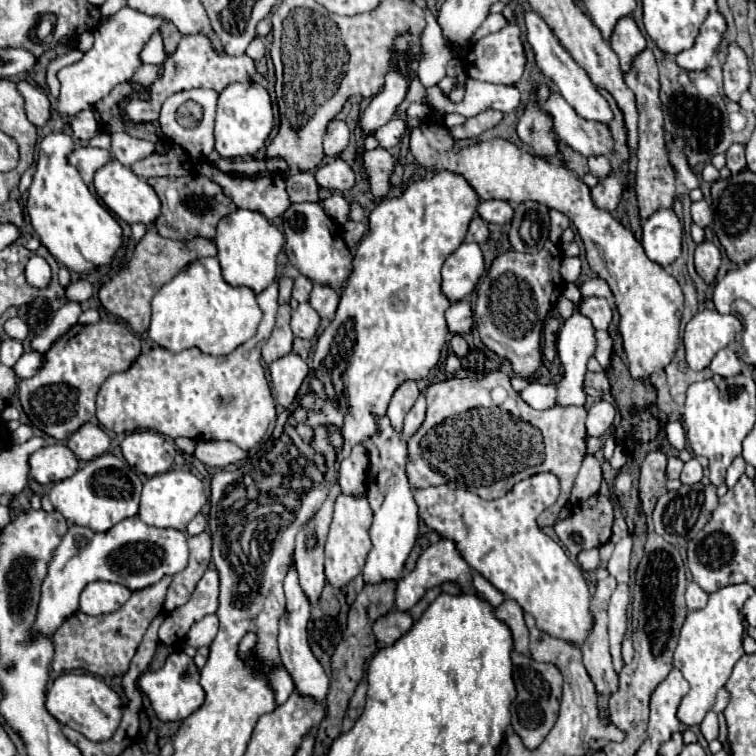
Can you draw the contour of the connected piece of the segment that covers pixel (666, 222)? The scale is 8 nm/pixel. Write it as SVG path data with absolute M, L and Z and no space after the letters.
M659 209L643 223L641 243L651 261L667 267L681 255L683 225L673 209Z

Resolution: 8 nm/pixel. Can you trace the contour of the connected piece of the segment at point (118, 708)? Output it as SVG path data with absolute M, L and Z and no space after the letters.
M63 673L53 685L47 689L47 711L61 723L79 733L83 733L89 741L107 741L113 731L119 727L123 717L121 697L99 677L89 673Z

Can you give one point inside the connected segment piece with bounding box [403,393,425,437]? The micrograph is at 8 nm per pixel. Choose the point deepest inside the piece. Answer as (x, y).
(413, 419)

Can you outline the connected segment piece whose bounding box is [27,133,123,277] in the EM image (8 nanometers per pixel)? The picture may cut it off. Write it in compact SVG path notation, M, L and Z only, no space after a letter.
M49 133L41 141L39 153L37 153L37 173L35 173L33 183L29 187L27 213L29 213L29 219L31 219L35 235L49 249L49 253L61 265L65 265L69 271L73 271L73 273L77 273L77 275L83 277L83 275L95 273L97 267L107 265L107 263L111 263L115 259L115 253L123 245L123 229L117 223L117 219L91 195L89 187L83 183L79 171L67 163L67 155L73 149L75 149L75 141L67 133Z

